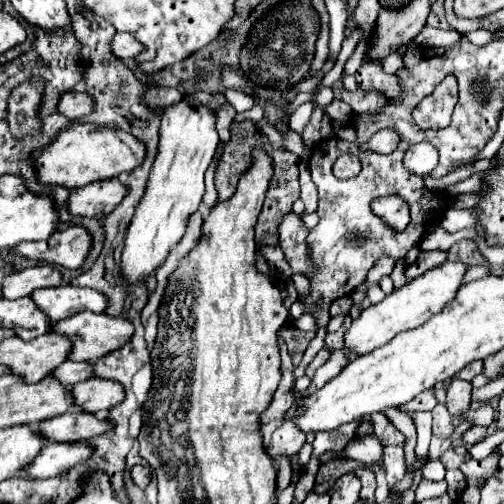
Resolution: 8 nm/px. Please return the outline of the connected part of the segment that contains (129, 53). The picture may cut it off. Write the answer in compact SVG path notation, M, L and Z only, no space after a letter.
M116 33L112 47L114 47L114 55L118 55L120 59L136 59L136 55L144 51L144 45L136 41L130 33Z

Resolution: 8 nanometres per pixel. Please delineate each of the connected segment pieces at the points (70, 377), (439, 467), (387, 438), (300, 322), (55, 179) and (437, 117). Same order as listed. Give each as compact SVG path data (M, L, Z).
M68 359L52 373L52 377L60 379L64 385L76 385L84 379L94 377L94 365L90 361L70 361Z
M428 461L422 469L422 479L430 479L430 481L442 481L444 479L444 465L440 461Z
M384 413L370 415L372 419L372 431L384 445L404 445L404 435L386 419Z
M290 313L288 315L288 321L297 329L302 331L314 331L317 332L319 329L316 324L315 318L309 314L303 314L300 318L294 319Z
M74 123L72 127L64 129L58 139L42 153L34 153L38 181L46 185L64 185L70 189L84 187L98 179L112 179L124 171L132 171L142 165L144 157L146 145L128 131L96 127L92 123Z
M446 75L446 79L436 87L436 91L414 109L414 121L422 129L442 129L450 123L456 101L456 77Z

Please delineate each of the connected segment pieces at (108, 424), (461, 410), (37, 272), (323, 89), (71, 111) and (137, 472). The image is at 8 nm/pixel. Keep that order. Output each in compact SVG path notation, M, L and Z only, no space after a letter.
M72 409L64 415L46 419L40 423L40 433L48 441L56 443L72 443L72 441L84 441L84 439L94 439L106 431L114 429L114 423L110 419L98 419L92 413L86 413L82 409Z
M458 377L450 379L446 407L452 415L462 417L470 409L470 391L472 391L472 385L468 381L458 379Z
M36 265L22 269L14 275L8 275L2 281L2 295L4 299L20 299L24 295L30 295L34 289L42 287L56 287L60 285L60 271L52 265Z
M322 81L318 83L316 89L316 103L320 105L320 107L326 107L330 101L334 99L334 95L332 95L332 89L328 89Z
M70 91L70 93L62 95L58 111L64 113L68 119L78 121L82 117L92 115L94 113L94 105L96 105L96 101L86 91Z
M144 465L132 467L132 481L134 481L140 489L144 489L144 487L150 483L150 479L152 479L150 467L144 467Z

